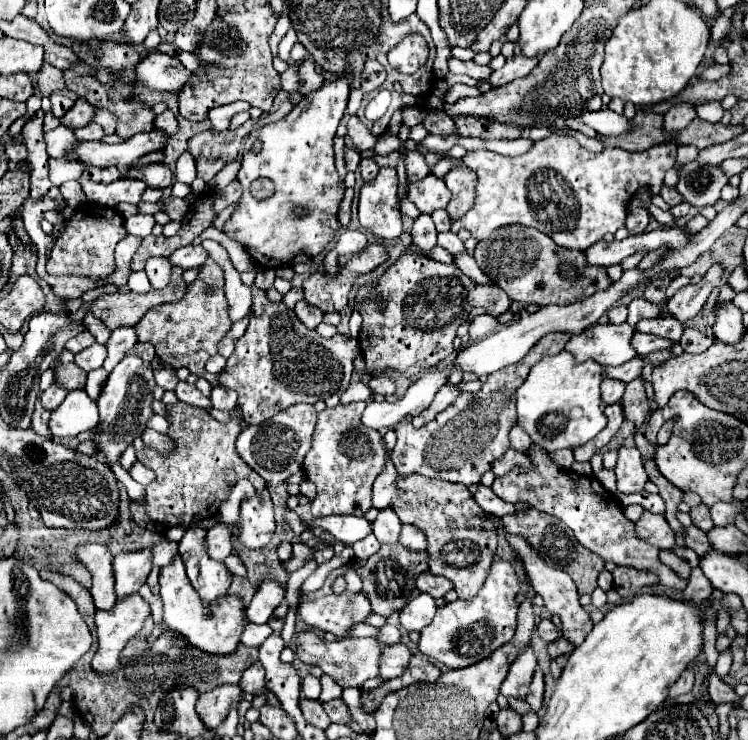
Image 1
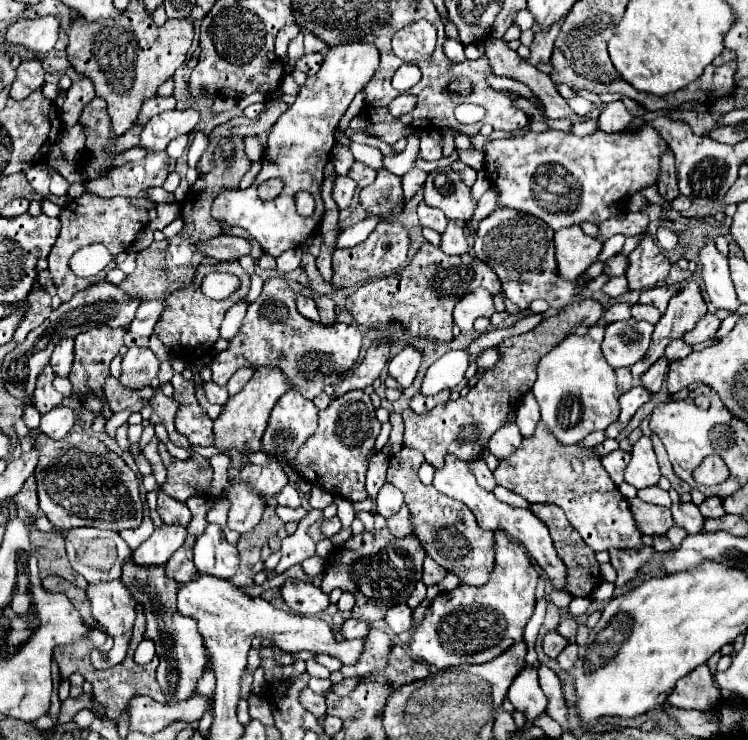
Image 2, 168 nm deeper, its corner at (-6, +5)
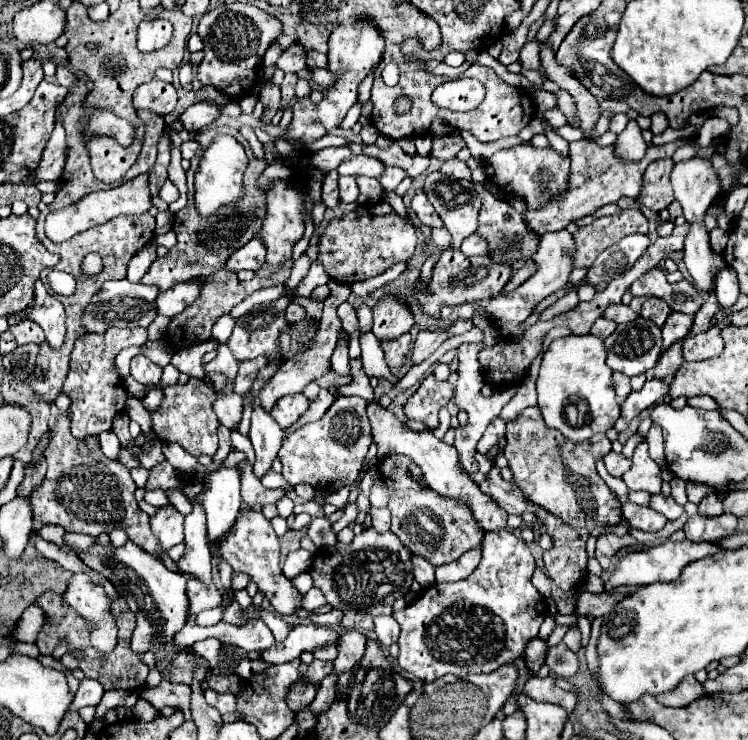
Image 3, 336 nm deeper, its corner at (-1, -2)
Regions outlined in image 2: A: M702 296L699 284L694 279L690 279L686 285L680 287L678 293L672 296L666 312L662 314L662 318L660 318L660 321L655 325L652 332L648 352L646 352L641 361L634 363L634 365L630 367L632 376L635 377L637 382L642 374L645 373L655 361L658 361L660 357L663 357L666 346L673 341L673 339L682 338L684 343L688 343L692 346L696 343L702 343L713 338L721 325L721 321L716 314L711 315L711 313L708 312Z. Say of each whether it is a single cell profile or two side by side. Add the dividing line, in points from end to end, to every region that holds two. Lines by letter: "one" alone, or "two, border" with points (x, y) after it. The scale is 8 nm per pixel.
A: two, border (708, 313), (694, 326), (681, 337)

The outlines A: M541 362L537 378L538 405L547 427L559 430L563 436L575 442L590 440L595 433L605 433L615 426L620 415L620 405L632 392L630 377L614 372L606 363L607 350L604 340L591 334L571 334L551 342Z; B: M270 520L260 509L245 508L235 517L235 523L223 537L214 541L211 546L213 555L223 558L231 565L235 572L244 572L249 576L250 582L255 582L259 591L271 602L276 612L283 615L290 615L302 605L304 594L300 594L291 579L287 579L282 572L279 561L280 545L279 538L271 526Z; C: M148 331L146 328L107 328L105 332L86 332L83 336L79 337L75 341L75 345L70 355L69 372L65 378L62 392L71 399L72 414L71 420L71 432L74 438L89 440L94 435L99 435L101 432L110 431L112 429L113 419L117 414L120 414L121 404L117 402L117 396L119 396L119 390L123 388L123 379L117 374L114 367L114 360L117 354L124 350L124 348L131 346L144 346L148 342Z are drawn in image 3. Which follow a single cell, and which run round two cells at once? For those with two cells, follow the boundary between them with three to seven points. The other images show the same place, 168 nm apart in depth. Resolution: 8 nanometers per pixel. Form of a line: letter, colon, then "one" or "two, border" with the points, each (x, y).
A: two, border (613, 370), (611, 379), (615, 396), (620, 404)
B: one
C: one

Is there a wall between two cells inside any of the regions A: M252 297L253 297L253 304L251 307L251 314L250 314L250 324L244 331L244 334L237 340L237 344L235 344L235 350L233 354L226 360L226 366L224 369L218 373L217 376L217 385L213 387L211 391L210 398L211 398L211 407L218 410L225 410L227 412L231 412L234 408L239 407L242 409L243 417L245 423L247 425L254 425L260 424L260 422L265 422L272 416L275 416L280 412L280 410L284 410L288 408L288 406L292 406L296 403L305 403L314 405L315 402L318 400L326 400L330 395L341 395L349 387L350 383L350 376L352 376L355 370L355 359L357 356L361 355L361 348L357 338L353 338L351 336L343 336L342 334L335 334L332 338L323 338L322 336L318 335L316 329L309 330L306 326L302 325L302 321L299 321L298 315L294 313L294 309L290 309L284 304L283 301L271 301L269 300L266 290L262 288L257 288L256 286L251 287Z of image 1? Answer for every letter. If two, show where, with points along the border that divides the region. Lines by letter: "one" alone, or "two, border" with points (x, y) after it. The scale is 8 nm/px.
A: two, border (217, 385), (224, 385), (232, 389), (237, 394), (236, 401), (238, 406)

